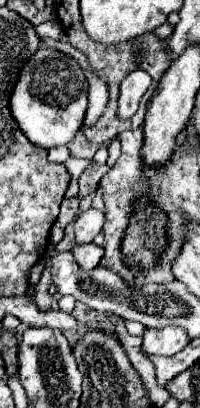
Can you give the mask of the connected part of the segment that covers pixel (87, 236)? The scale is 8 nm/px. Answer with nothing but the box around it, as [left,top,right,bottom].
[74,210,104,244]

